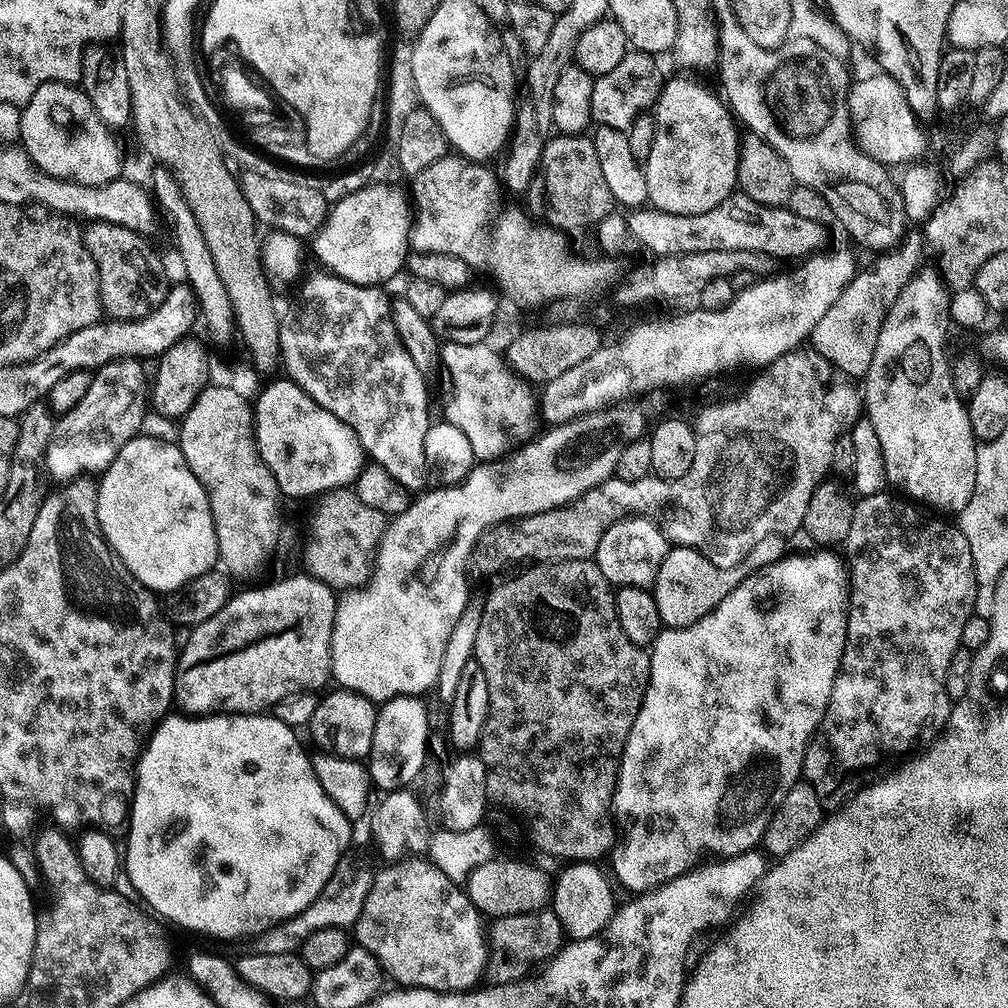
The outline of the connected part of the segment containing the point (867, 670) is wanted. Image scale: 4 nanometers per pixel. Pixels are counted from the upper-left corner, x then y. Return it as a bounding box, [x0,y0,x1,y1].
[803,491,976,810]

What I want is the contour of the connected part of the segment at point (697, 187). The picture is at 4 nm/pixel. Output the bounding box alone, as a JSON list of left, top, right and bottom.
[642,75,742,214]

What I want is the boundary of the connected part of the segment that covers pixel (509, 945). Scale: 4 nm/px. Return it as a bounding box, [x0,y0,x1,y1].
[487,910,566,984]

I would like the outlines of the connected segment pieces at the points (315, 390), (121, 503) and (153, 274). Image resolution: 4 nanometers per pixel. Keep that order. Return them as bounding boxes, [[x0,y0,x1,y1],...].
[[280,275,430,493],[96,434,220,594],[84,222,170,320]]

